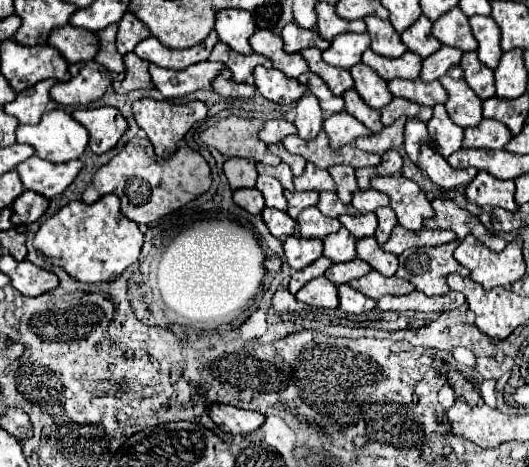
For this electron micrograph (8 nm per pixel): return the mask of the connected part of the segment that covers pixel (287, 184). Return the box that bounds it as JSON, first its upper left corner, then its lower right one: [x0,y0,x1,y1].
[257,163,293,191]

